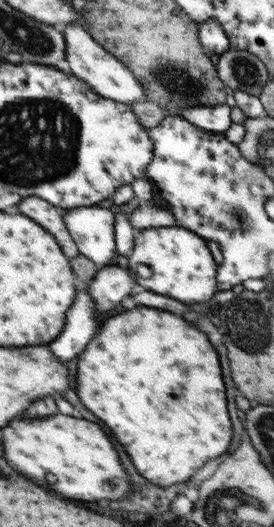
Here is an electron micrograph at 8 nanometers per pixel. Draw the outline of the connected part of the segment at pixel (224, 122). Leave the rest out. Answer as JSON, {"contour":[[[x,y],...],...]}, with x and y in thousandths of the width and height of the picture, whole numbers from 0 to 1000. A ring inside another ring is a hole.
{"contour":[[[668,201],[653,207],[653,218],[675,230],[701,231],[704,237],[774,250],[814,252],[839,237],[839,203],[803,201]]]}

